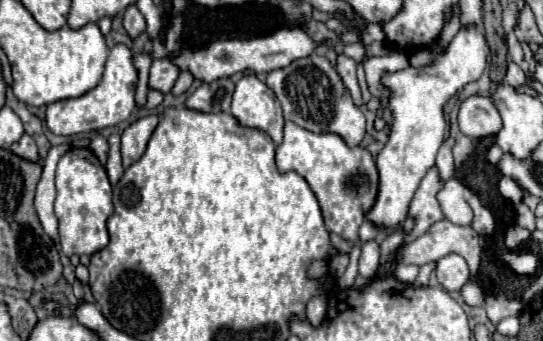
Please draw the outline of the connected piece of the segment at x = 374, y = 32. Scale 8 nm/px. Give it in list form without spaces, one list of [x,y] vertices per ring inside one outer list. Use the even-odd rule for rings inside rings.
[[[370,24],[368,28],[366,28],[366,32],[362,34],[362,38],[364,38],[364,44],[370,44],[370,42],[382,42],[386,36],[384,36],[384,26],[382,24]]]

